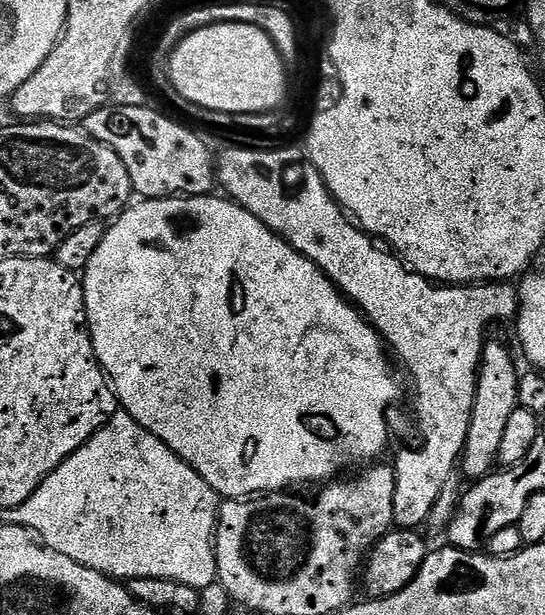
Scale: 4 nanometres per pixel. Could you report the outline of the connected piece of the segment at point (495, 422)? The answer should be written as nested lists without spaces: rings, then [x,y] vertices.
[[[485,340],[484,349],[480,352],[480,371],[476,375],[476,394],[474,395],[474,407],[470,415],[470,427],[468,428],[468,438],[464,444],[464,452],[458,462],[459,468],[464,469],[468,479],[479,479],[487,477],[493,472],[496,456],[501,456],[504,447],[504,436],[506,435],[506,423],[510,423],[510,415],[518,408],[519,383],[521,370],[516,370],[516,361],[512,358],[512,353],[500,341]]]

